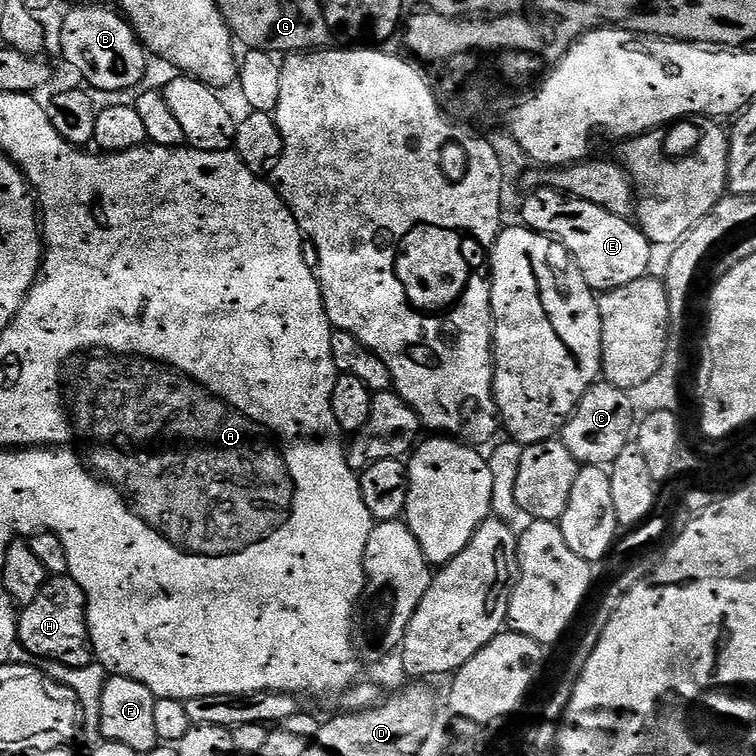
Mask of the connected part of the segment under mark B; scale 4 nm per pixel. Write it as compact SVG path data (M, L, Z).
M80 4L70 9L60 24L60 52L65 62L85 80L83 83L89 89L97 93L124 92L134 87L143 78L150 61L149 53L140 43L132 25L119 11L109 8Z

